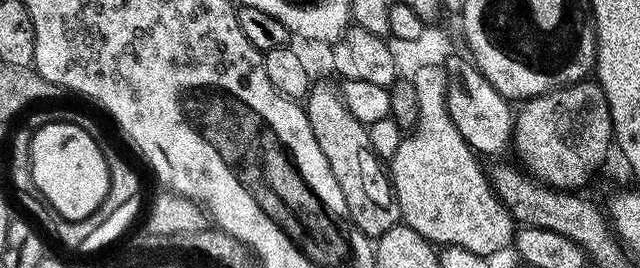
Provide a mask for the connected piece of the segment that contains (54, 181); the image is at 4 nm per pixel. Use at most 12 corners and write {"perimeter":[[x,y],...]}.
{"perimeter":[[44,123],[29,161],[43,202],[90,217],[111,185],[97,136]]}

